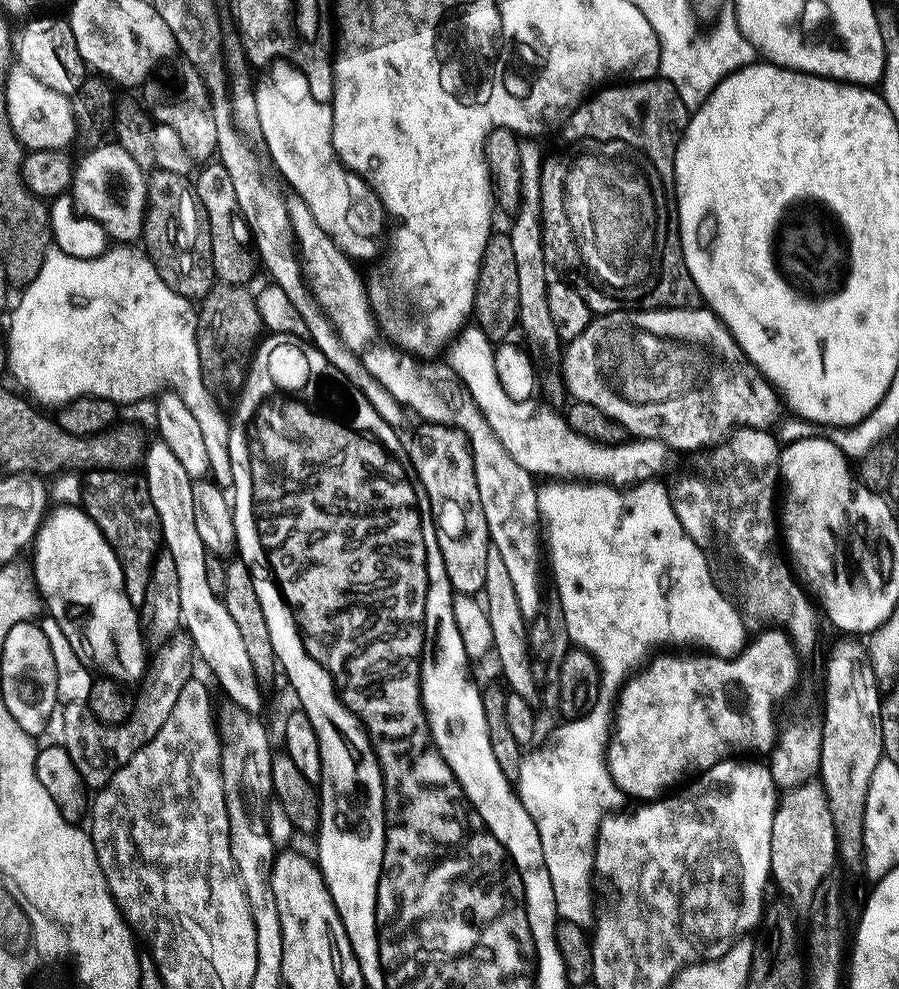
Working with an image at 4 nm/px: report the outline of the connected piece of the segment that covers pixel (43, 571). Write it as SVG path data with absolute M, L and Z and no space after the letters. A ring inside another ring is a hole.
M60 506L60 516L52 520L52 532L48 528L39 528L38 540L48 540L48 544L38 544L40 554L40 575L34 578L39 595L48 604L55 605L58 597L67 594L70 586L76 586L79 580L90 578L114 578L114 568L110 568L109 560L112 548L104 541L96 523L88 517L88 513L76 506ZM84 551L72 564L76 552Z

